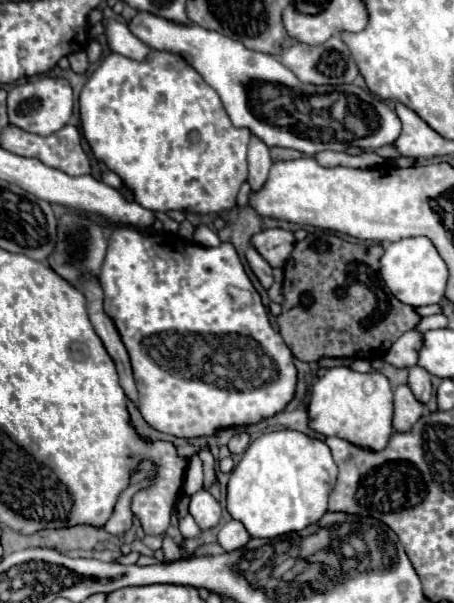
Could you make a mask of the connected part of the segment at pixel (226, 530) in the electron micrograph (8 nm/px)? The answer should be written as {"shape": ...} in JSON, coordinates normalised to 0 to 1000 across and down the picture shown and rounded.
{"shape":[[[509,862],[500,872],[491,874],[478,884],[478,900],[496,910],[496,914],[513,914],[535,907],[548,897],[548,884],[544,884],[535,869],[522,862]]]}

